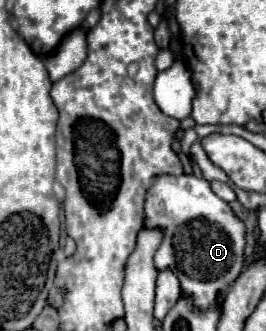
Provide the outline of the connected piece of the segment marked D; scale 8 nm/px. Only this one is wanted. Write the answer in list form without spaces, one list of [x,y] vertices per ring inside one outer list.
[[[157,176],[153,186],[147,190],[145,196],[145,228],[159,228],[163,232],[163,242],[155,252],[155,268],[161,270],[171,270],[181,284],[181,296],[189,298],[193,308],[197,310],[207,310],[211,304],[217,302],[219,292],[227,290],[237,276],[245,268],[245,222],[239,220],[231,206],[221,200],[219,196],[213,194],[209,182],[205,178],[195,178],[195,176]]]

